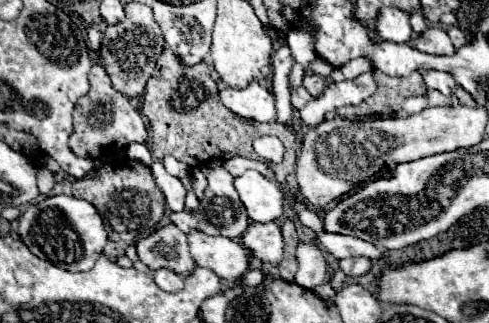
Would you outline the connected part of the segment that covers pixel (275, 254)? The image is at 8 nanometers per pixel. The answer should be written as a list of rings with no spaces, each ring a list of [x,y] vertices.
[[[280,221],[270,223],[252,223],[242,235],[242,243],[250,249],[252,257],[278,265],[282,259],[282,225]]]

